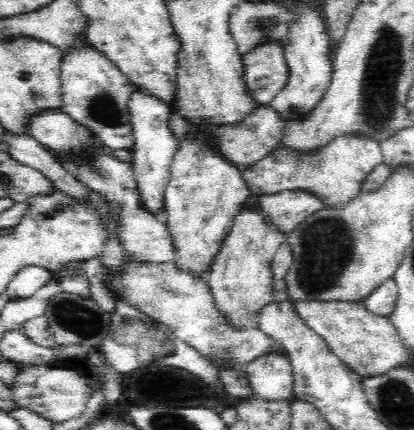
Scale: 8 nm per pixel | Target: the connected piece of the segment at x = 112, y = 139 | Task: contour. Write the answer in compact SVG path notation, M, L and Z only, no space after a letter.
M83 39L61 57L64 113L94 131L106 148L132 149L135 144L131 102L135 88L130 78L103 51Z

